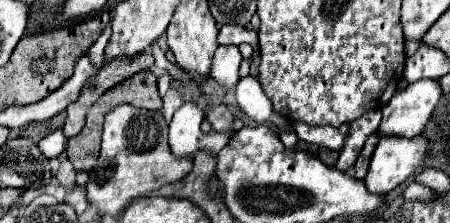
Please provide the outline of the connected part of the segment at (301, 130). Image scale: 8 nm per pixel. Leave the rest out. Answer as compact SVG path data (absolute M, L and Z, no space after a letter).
M292 123L294 131L298 135L298 139L306 141L306 143L316 143L316 145L324 145L332 151L340 151L342 143L346 143L346 135L350 133L350 125L342 125L342 127L310 127L306 123Z

